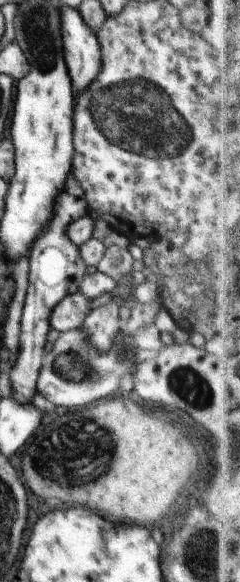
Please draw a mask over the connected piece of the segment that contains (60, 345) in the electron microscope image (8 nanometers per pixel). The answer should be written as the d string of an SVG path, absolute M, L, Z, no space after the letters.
M119 319L118 324L120 330L114 338L113 347L104 354L100 354L94 348L94 344L88 340L83 328L60 333L58 340L52 344L52 350L45 353L42 359L37 391L48 402L54 406L62 406L62 408L78 408L94 400L118 394L118 390L121 389L120 380L126 378L126 372L129 372L126 360L122 360L115 349L123 330L128 329L127 321Z

